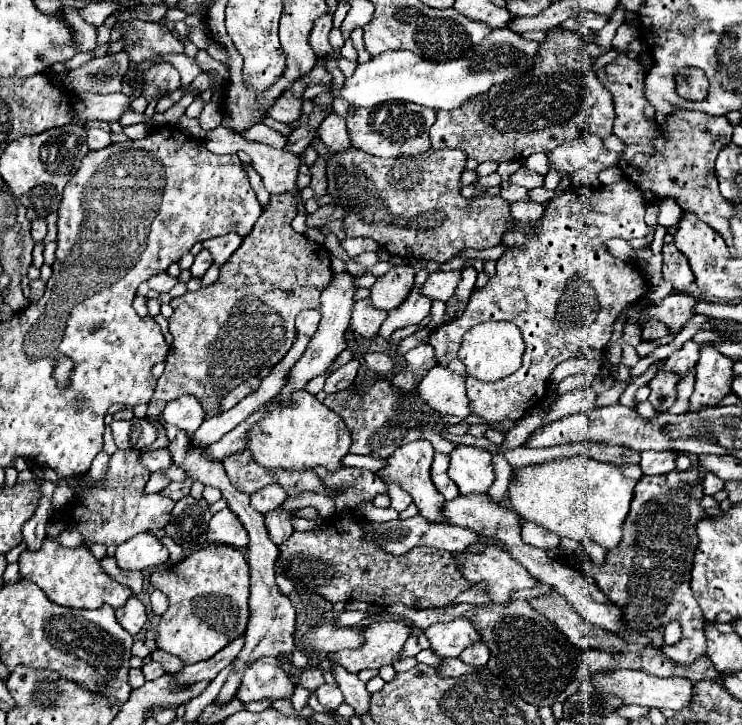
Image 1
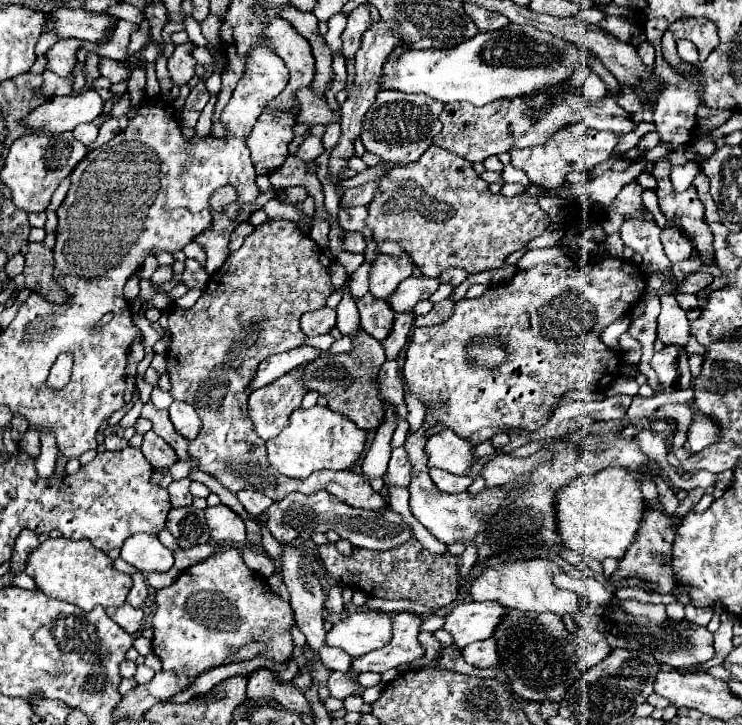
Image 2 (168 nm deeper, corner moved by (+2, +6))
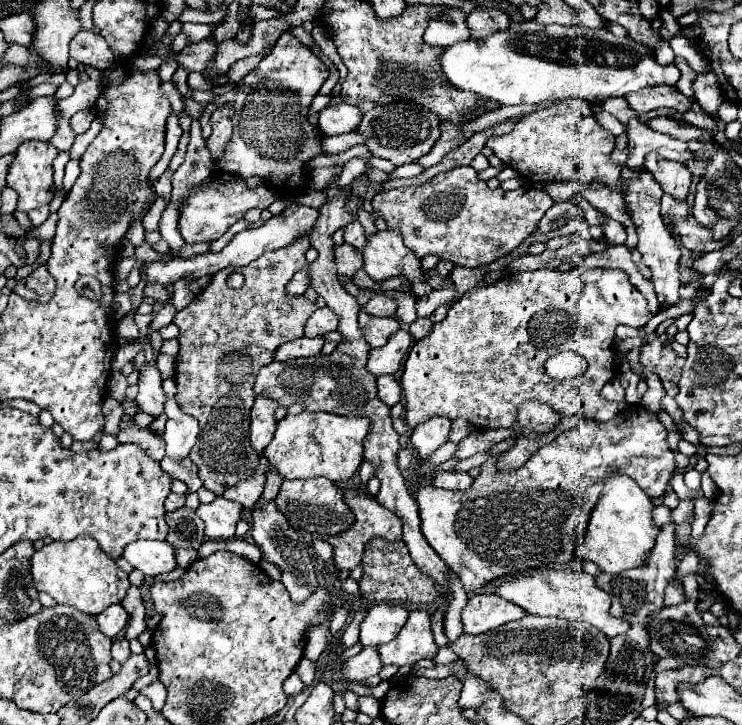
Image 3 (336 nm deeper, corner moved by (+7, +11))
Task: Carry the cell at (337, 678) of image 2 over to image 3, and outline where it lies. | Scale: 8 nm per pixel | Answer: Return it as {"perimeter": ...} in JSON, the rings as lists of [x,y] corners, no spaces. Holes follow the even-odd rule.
{"perimeter":[[[371,646],[371,648],[363,648],[357,656],[349,658],[341,666],[341,678],[345,682],[359,682],[359,684],[363,684],[369,676],[379,674],[381,668],[383,668],[383,664],[379,660],[377,648]]]}

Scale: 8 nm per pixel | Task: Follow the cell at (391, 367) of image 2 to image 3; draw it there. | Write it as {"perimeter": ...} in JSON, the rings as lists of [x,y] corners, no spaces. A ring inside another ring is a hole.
{"perimeter":[[[383,374],[377,378],[377,390],[379,390],[379,398],[387,404],[387,406],[395,406],[401,400],[401,386],[395,380],[393,374]]]}

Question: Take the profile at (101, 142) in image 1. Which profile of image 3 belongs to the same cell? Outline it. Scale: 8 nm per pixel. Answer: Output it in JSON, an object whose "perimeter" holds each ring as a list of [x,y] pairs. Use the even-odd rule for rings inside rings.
{"perimeter":[[[59,122],[59,128],[57,128],[57,132],[55,132],[55,136],[51,138],[51,144],[57,148],[57,150],[69,150],[71,146],[73,146],[73,142],[75,142],[75,132],[73,132],[73,128],[71,128],[71,124],[69,122]]]}

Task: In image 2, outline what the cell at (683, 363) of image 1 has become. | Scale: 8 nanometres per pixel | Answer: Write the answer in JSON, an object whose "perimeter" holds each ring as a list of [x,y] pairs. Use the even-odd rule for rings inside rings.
{"perimeter":[[[662,293],[660,303],[662,303],[662,311],[658,315],[658,339],[664,345],[686,343],[690,337],[690,327],[684,309],[680,309],[674,295],[670,293]]]}

